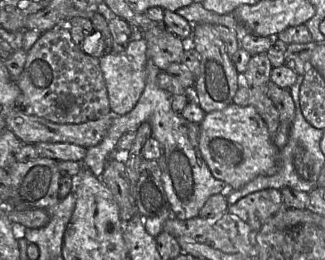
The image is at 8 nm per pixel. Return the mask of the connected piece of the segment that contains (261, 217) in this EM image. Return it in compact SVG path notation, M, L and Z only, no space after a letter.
M264 189L251 193L235 204L229 205L227 212L240 218L257 233L261 227L283 207L279 189Z

